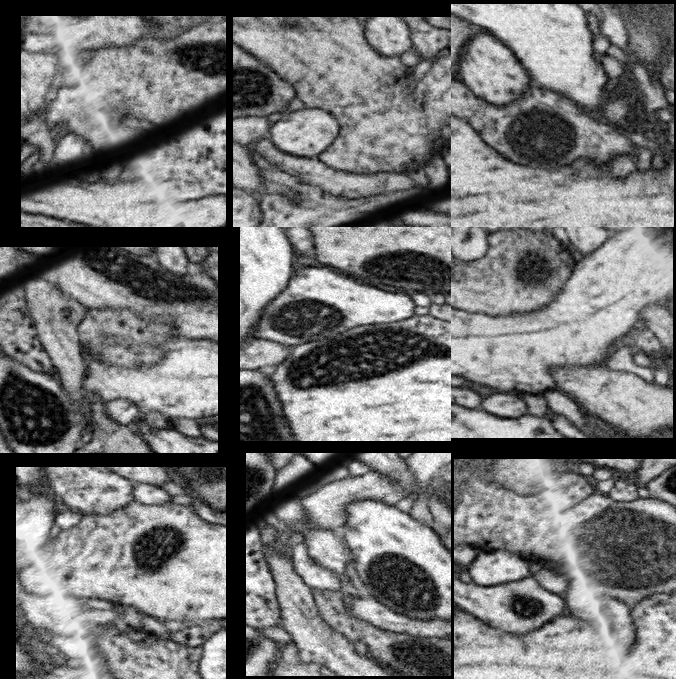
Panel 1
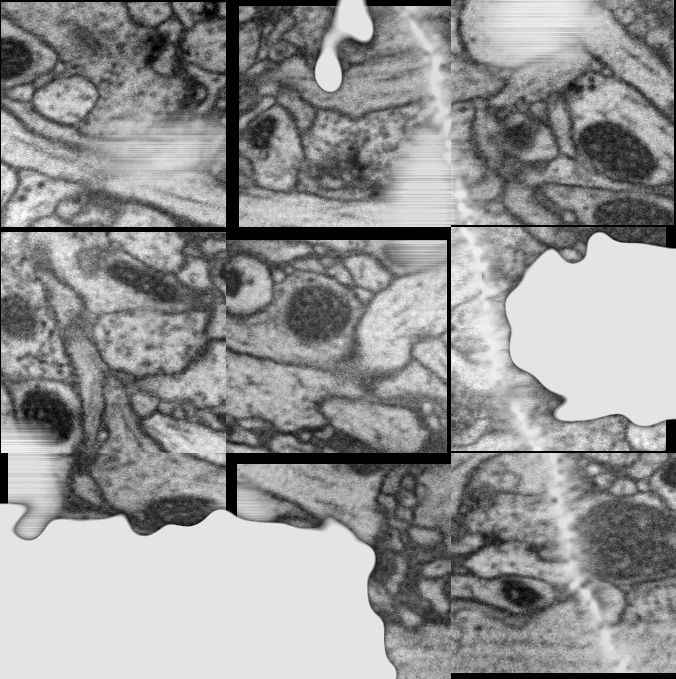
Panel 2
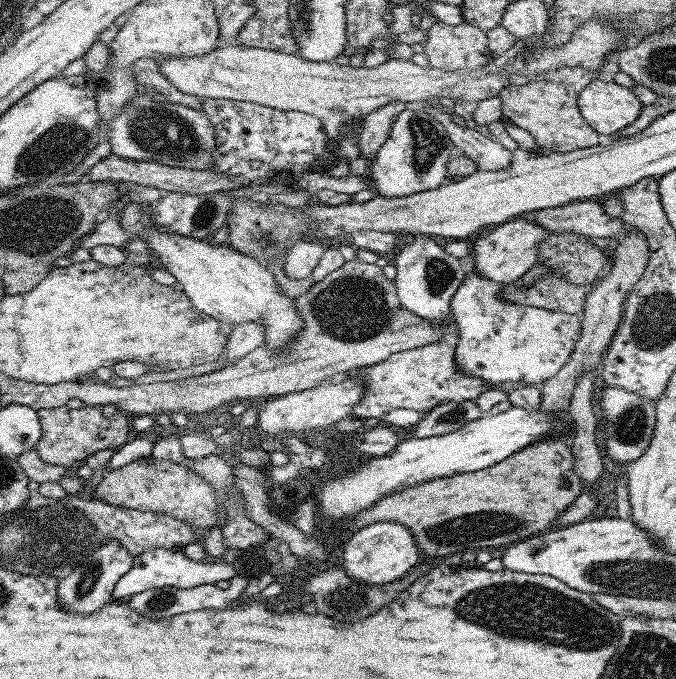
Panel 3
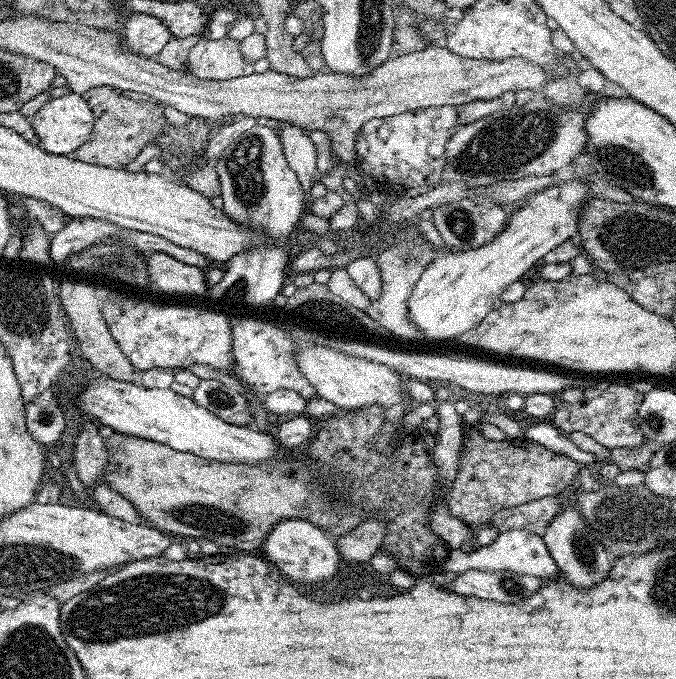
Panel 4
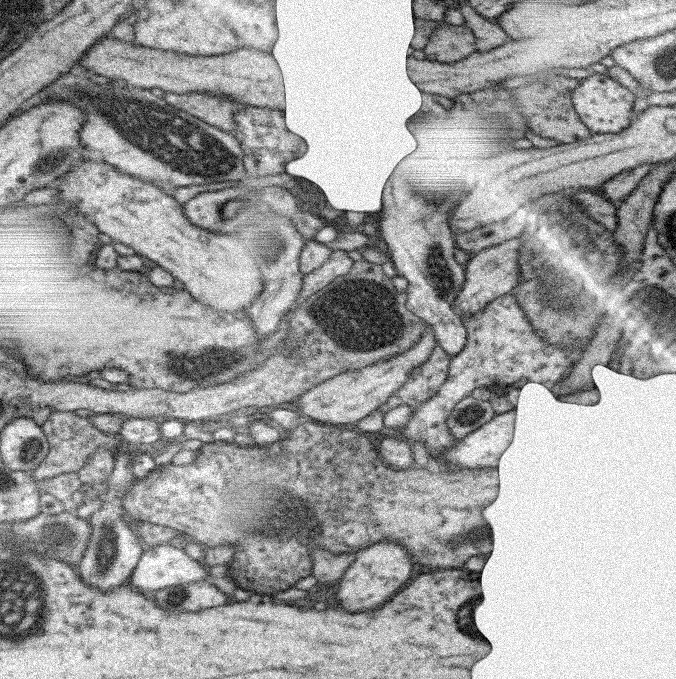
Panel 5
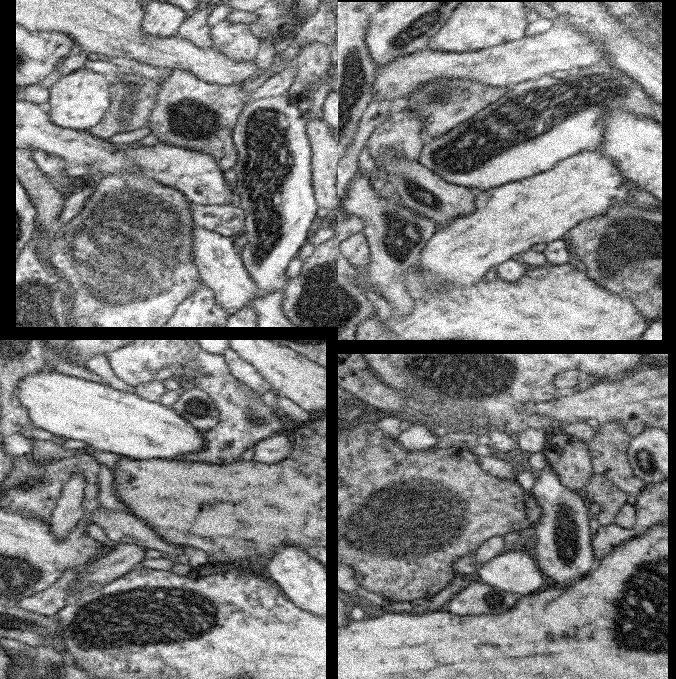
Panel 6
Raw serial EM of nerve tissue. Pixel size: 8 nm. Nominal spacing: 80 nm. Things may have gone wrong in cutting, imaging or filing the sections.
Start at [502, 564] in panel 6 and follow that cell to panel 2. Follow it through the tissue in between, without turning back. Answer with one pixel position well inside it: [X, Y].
[498, 558]

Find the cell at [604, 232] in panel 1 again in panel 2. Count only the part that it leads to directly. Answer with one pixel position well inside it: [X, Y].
[368, 274]

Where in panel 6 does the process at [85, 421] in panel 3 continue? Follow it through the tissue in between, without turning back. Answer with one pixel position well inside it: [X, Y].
[609, 450]

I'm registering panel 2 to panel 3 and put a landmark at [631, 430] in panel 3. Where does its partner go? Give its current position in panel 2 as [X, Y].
[41, 427]

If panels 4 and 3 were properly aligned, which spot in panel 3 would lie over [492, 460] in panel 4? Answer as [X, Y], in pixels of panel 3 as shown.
[186, 477]

